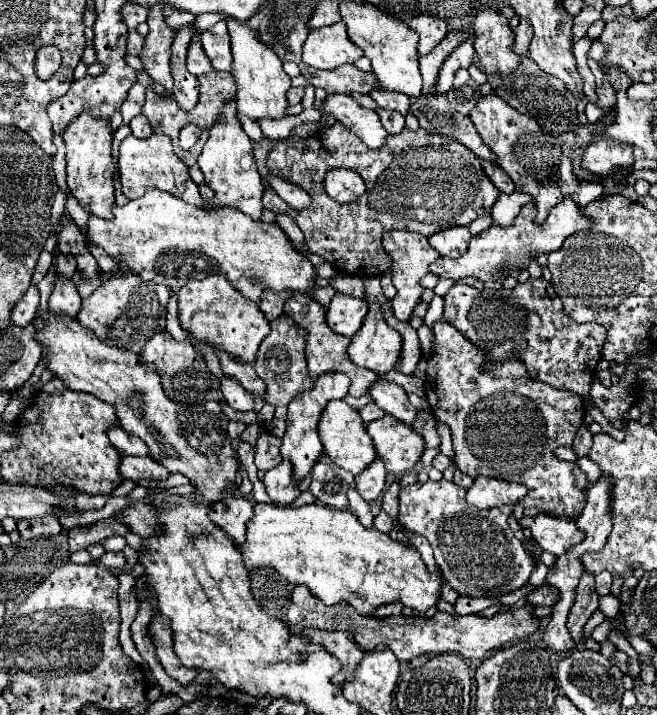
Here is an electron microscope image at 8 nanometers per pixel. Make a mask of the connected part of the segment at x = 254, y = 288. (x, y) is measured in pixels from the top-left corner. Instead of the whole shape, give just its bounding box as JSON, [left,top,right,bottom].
[231,277,263,305]

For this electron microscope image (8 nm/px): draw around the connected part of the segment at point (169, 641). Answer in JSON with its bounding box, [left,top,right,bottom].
[147,613,197,685]

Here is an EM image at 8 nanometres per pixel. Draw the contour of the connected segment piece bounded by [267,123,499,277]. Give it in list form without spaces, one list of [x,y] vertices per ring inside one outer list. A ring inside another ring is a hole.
[[[335,123],[335,127],[319,131],[313,137],[299,139],[293,147],[287,147],[287,141],[275,141],[275,149],[267,157],[267,169],[269,173],[291,181],[293,185],[303,187],[311,195],[311,205],[307,207],[307,211],[289,211],[289,217],[303,231],[305,245],[311,253],[323,257],[339,273],[351,275],[351,277],[365,277],[365,275],[377,277],[391,267],[389,257],[387,259],[379,257],[383,253],[381,235],[385,231],[405,229],[405,231],[417,231],[429,237],[447,227],[455,227],[455,225],[467,227],[479,215],[489,213],[499,195],[497,187],[485,175],[481,167],[481,159],[475,153],[471,153],[459,141],[453,141],[453,139],[445,141],[445,137],[427,133],[425,129],[417,129],[417,131],[403,129],[399,135],[389,135],[385,147],[367,149],[359,139],[353,139],[353,135],[345,125]],[[287,153],[293,153],[293,161],[287,159]],[[343,165],[347,169],[357,171],[365,181],[367,191],[363,193],[363,197],[357,199],[357,203],[339,205],[323,191],[323,173]]]

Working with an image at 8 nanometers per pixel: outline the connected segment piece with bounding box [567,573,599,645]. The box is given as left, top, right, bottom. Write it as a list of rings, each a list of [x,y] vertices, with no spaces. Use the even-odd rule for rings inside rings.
[[[583,573],[579,585],[577,585],[577,597],[575,603],[571,607],[571,613],[567,617],[567,629],[575,641],[575,645],[581,645],[583,639],[583,625],[587,623],[587,619],[591,617],[591,613],[597,609],[597,599],[599,595],[595,595],[595,583],[593,583],[593,575]]]

